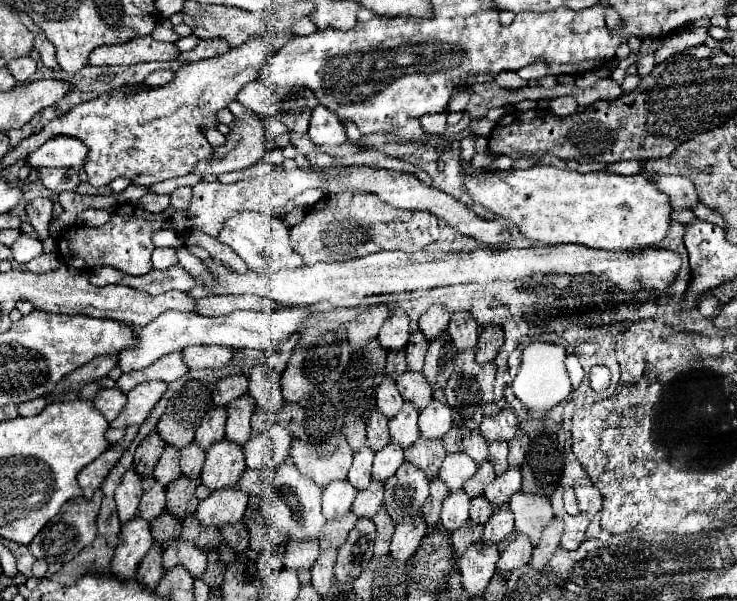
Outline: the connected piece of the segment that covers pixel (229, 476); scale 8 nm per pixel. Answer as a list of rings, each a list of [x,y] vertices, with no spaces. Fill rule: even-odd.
[[[221,440],[219,444],[213,444],[207,450],[201,482],[211,492],[223,488],[235,488],[243,470],[245,470],[243,448],[229,440]]]

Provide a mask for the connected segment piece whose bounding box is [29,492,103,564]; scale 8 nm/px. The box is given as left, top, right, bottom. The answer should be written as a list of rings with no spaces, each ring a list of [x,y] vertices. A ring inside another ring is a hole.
[[[99,492],[99,500],[69,500],[63,504],[61,512],[49,520],[45,524],[45,528],[33,538],[33,542],[29,544],[29,550],[31,554],[37,558],[37,560],[45,560],[45,562],[69,562],[73,560],[87,544],[91,544],[95,540],[95,532],[97,532],[97,526],[95,526],[95,520],[97,520],[97,514],[99,514],[99,506],[101,506],[101,498],[103,498],[103,492]]]

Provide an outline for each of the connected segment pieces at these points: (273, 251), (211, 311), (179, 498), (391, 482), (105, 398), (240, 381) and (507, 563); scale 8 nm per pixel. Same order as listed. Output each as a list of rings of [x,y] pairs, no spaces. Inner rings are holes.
[[[239,212],[225,222],[225,228],[219,232],[219,240],[229,244],[247,262],[247,266],[259,274],[273,274],[277,270],[293,270],[303,266],[301,256],[295,254],[289,244],[289,228],[279,218],[267,218],[259,212]]]
[[[223,294],[223,296],[209,296],[209,298],[201,298],[197,300],[197,310],[199,314],[205,316],[225,316],[237,310],[275,310],[277,304],[273,300],[267,298],[257,298],[257,296],[231,296],[231,294]]]
[[[177,478],[173,484],[169,484],[167,488],[167,506],[165,510],[173,516],[177,516],[179,520],[185,520],[189,516],[195,514],[197,510],[197,496],[195,496],[195,488],[197,488],[197,480],[189,480],[189,478]]]
[[[403,462],[395,476],[391,476],[385,482],[385,508],[395,524],[407,516],[421,512],[421,506],[427,500],[427,496],[427,476],[409,462]]]
[[[105,388],[105,390],[99,392],[99,396],[93,400],[93,404],[103,412],[103,416],[107,420],[113,422],[123,412],[123,408],[127,404],[127,396],[123,392],[119,392],[119,390]]]
[[[241,374],[229,376],[229,378],[223,378],[215,384],[213,404],[227,408],[233,400],[241,398],[243,394],[247,394],[247,378],[241,376]]]
[[[515,536],[511,542],[507,542],[505,550],[501,552],[501,558],[497,562],[497,572],[505,574],[509,570],[529,564],[531,552],[533,552],[533,546],[529,544],[529,540],[525,540],[525,536]]]

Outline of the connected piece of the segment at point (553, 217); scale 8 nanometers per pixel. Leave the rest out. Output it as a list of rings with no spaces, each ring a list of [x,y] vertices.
[[[471,164],[463,166],[463,178],[473,200],[501,218],[507,218],[519,226],[519,230],[537,242],[543,244],[583,244],[599,250],[645,250],[655,248],[671,228],[671,202],[665,192],[653,184],[645,174],[621,176],[611,172],[589,172],[579,174],[571,170],[557,170],[553,166],[533,166],[527,170],[503,172],[485,172],[475,170]]]

